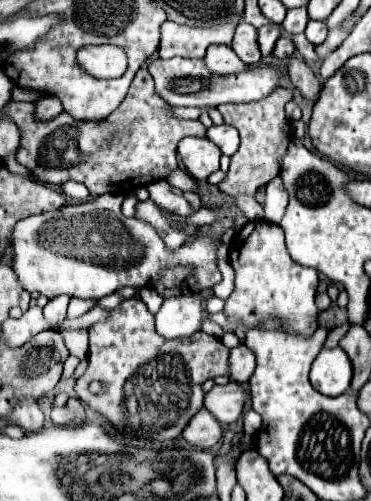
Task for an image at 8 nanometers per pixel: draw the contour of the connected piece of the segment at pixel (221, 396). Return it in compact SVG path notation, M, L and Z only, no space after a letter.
M229 382L225 386L213 386L213 390L205 394L205 408L223 426L227 426L243 414L245 400L247 400L247 390L237 382Z

